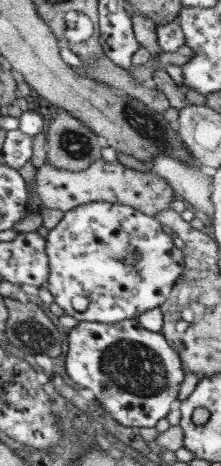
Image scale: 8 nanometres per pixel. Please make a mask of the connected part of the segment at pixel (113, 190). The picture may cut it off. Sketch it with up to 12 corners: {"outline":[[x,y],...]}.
{"outline":[[118,160],[83,171],[45,163],[34,192],[43,207],[125,204],[154,217],[178,198],[153,171]]}

